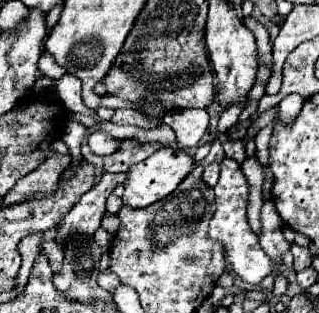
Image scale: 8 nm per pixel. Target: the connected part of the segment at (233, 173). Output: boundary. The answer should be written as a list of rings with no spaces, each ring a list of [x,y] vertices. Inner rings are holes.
[[[225,158],[221,162],[221,178],[217,182],[215,190],[215,214],[209,222],[209,230],[207,236],[211,240],[219,240],[223,242],[225,248],[225,262],[227,266],[247,284],[259,284],[265,276],[271,274],[271,260],[267,258],[267,254],[263,252],[263,248],[259,246],[257,234],[251,230],[249,222],[247,222],[247,200],[249,200],[249,182],[241,170],[241,164],[237,164],[231,158]]]

